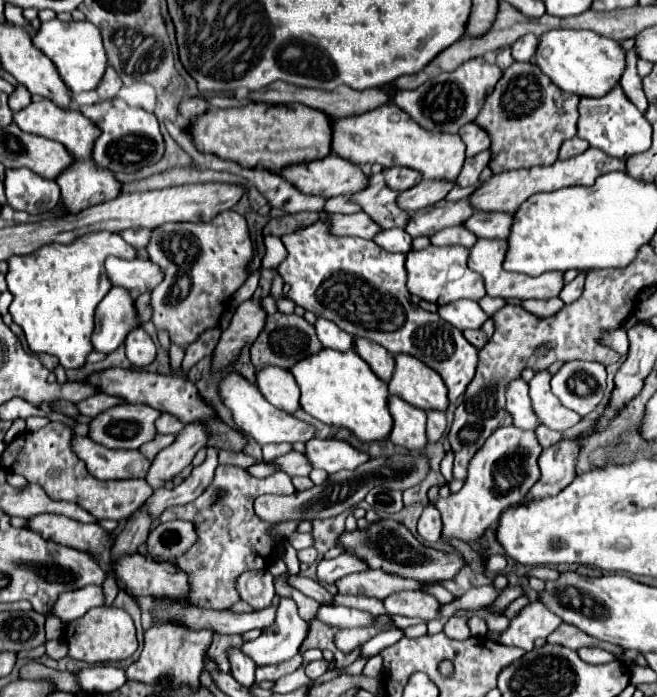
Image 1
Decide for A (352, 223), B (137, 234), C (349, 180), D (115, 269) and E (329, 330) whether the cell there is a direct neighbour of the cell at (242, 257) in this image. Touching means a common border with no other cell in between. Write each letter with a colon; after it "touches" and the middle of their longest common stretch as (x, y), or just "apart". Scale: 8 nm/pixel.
A: apart
B: touches (149, 239)
C: apart
D: touches (160, 269)
E: apart

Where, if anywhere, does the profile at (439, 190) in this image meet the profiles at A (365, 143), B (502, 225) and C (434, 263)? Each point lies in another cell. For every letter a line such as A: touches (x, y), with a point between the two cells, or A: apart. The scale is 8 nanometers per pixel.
A: touches (439, 179)
B: apart
C: apart

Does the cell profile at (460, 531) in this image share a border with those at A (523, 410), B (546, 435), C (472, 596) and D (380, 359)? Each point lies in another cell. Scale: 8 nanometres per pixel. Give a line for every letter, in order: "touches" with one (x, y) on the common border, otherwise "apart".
A: touches (522, 429)
B: touches (538, 440)
C: apart
D: apart

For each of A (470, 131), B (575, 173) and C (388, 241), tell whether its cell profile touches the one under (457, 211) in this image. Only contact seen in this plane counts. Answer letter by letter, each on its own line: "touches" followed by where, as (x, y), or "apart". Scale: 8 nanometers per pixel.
A: apart
B: touches (472, 204)
C: touches (408, 233)

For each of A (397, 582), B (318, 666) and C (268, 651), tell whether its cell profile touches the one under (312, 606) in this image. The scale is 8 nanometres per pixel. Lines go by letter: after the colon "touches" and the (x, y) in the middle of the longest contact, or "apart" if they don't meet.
A: apart
B: apart
C: touches (296, 607)

